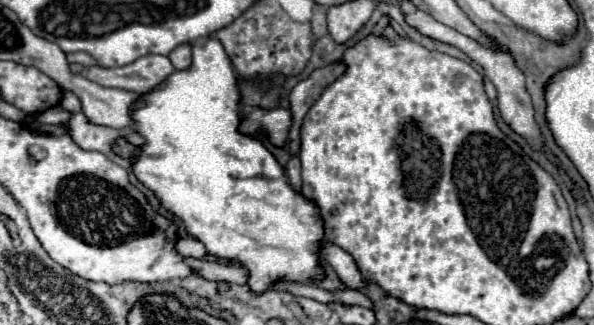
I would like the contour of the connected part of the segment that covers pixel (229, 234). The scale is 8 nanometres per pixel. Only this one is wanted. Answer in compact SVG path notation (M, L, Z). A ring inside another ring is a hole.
M206 38L204 40L204 46L202 44L194 44L192 46L192 66L186 68L186 70L174 70L164 82L160 82L154 90L150 92L144 92L140 94L132 106L130 106L130 118L134 122L134 132L140 134L144 138L144 144L142 146L134 146L130 144L124 136L120 136L116 140L116 144L112 146L114 154L126 158L126 160L132 160L132 172L134 176L138 178L138 182L142 182L148 190L154 192L154 196L162 202L162 208L166 208L170 214L174 214L176 218L180 218L186 226L186 232L204 244L206 252L210 256L216 256L216 258L222 258L222 260L234 260L238 262L242 268L248 270L248 288L250 292L254 294L264 294L268 292L276 282L310 282L310 280L324 280L326 278L326 272L320 264L320 252L326 244L326 224L324 224L324 218L320 214L320 208L314 200L308 200L302 192L298 192L296 188L292 188L290 180L288 180L288 174L286 170L280 166L280 162L276 160L276 156L264 146L262 140L258 140L256 136L248 136L248 134L242 134L240 132L240 118L242 112L240 112L240 100L242 100L242 94L240 94L240 84L238 84L238 78L234 74L234 68L232 68L232 62L230 58L226 56L226 52L222 50L222 44L216 40L216 38Z

